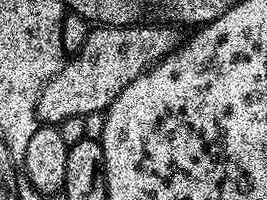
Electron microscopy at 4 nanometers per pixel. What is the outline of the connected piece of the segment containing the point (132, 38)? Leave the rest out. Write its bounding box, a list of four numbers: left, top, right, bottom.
[37,23,183,126]

